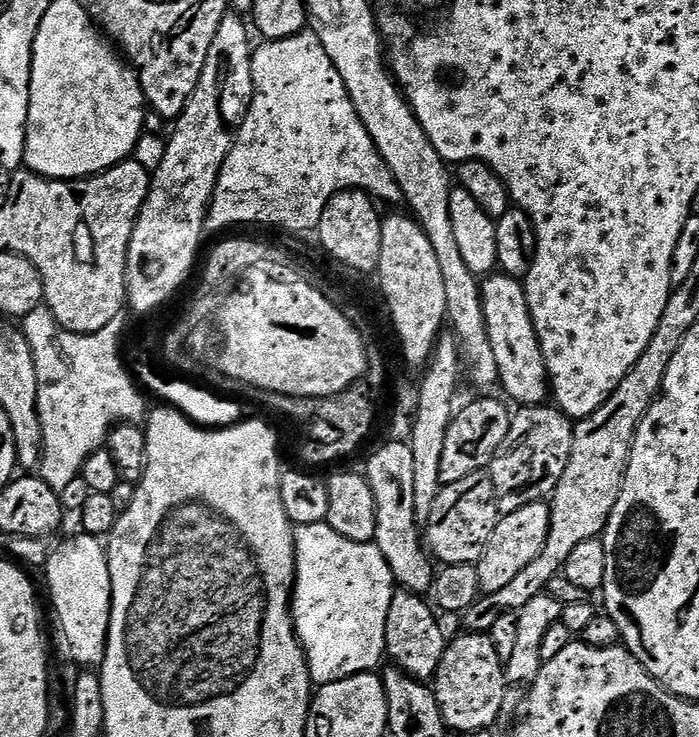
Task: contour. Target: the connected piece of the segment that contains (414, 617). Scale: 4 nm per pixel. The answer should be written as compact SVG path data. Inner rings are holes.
M398 588L391 598L390 611L386 618L385 651L393 656L395 665L402 668L409 676L419 680L435 677L441 664L442 654L447 648L448 634L445 634L431 608L423 601L421 595Z

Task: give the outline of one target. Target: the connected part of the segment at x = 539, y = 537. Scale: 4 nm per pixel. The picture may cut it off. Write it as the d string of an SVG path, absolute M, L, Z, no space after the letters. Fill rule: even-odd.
M544 502L523 504L521 508L513 508L512 511L501 515L496 521L496 529L490 542L484 548L482 558L475 565L481 593L487 594L502 590L522 570L526 569L530 562L534 562L538 554L542 554L546 546L546 538L550 534L551 517L552 509Z

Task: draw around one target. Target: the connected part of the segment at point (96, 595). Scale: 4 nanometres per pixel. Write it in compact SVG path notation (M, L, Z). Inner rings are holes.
M79 534L51 549L46 571L52 608L60 619L68 652L80 666L99 666L104 660L112 613L112 583L105 545L95 536Z

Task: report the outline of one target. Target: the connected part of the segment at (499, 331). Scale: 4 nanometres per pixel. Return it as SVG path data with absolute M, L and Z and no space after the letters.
M489 274L483 277L480 284L480 296L484 307L485 328L498 364L498 384L499 387L504 387L504 392L509 397L504 396L509 401L517 400L515 403L520 406L545 403L550 396L550 377L530 306L526 302L523 283L507 274Z

